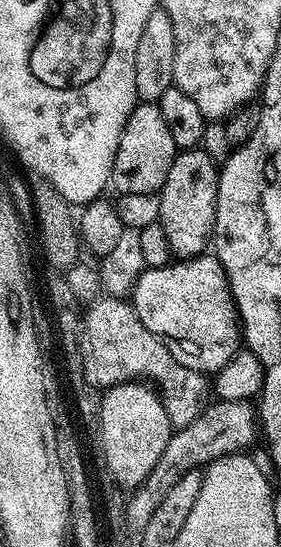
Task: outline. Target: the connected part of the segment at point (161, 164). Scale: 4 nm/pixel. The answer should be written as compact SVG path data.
M140 101L126 119L126 127L122 127L118 151L114 155L111 188L116 188L120 195L159 194L160 188L166 183L166 175L170 175L177 152L174 135L170 135L170 127L166 127L159 104Z

